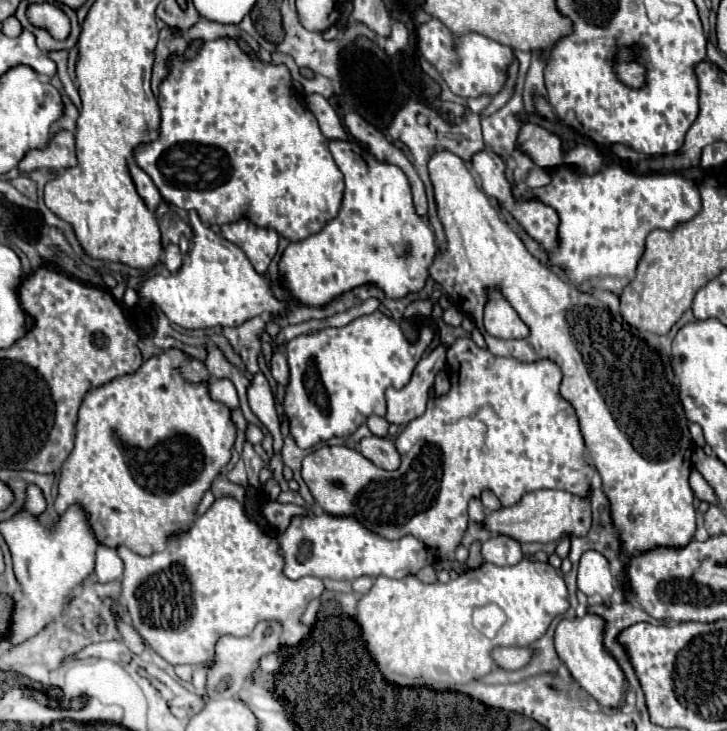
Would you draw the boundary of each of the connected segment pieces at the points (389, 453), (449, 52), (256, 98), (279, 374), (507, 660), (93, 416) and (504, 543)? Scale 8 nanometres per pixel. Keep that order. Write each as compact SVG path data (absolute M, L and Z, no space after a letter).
M375 435L365 437L359 443L359 451L371 463L375 463L377 467L381 467L385 471L395 471L399 467L399 463L401 463L399 453L395 449L395 443L391 439L379 439Z
M431 19L417 27L417 47L425 61L429 61L445 79L449 89L459 97L495 95L503 89L507 65L513 61L513 51L483 35L455 37L439 19Z
M213 39L213 41L205 41L203 47L199 49L199 53L193 59L185 59L181 55L171 55L169 57L169 73L167 77L161 81L159 85L159 109L161 109L161 123L159 123L159 137L151 143L143 143L133 151L133 157L137 161L137 165L153 179L153 183L157 185L161 197L185 211L195 209L199 219L205 225L225 225L225 223L235 223L241 219L251 221L257 227L267 227L267 229L275 229L279 235L283 235L289 241L301 241L309 235L319 233L325 223L329 219L335 219L339 209L341 209L341 201L343 201L343 191L345 191L345 183L343 183L343 173L339 171L339 167L335 165L331 153L329 153L329 139L321 133L319 123L315 119L315 115L303 105L303 101L295 95L293 85L291 85L291 73L285 65L275 65L275 63L265 63L263 59L249 55L245 51L241 51L241 47L237 45L237 41L233 39Z
M275 349L275 351L273 351L269 371L271 371L271 375L273 375L273 379L275 379L277 383L281 383L281 385L287 383L287 379L289 379L289 367L287 367L287 363L285 363L285 355L283 355L281 349Z
M495 647L491 657L503 669L521 669L531 661L533 651L527 647Z
M169 349L145 361L133 375L117 377L89 391L79 409L75 447L61 467L55 511L65 513L69 505L79 503L89 513L91 529L101 545L113 549L125 545L137 555L161 551L173 531L189 527L203 493L229 463L235 441L231 411L209 399L209 391L205 391L207 377L209 373L201 361L187 359L181 351Z
M495 535L483 543L483 559L493 565L517 565L525 553L521 551L521 543L507 535Z

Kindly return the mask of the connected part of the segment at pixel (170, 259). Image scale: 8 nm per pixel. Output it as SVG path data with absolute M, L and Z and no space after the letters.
M169 245L169 247L165 249L165 259L163 259L165 267L167 267L171 273L177 273L177 271L181 269L181 261L183 261L183 255L181 255L179 247L177 247L177 245Z

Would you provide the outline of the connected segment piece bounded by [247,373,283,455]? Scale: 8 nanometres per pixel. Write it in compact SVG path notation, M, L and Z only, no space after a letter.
M257 373L253 376L249 385L249 391L247 391L247 397L249 397L251 411L271 431L271 435L275 439L273 451L275 451L275 455L279 455L281 447L283 447L283 437L281 437L281 431L279 431L279 419L277 419L273 397L271 397L269 381L267 381L267 377L263 373Z

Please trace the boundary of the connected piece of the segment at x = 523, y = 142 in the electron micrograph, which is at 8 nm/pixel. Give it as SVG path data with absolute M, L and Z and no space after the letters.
M533 123L521 127L517 137L517 149L527 157L531 157L535 165L545 169L553 169L563 163L559 137Z

